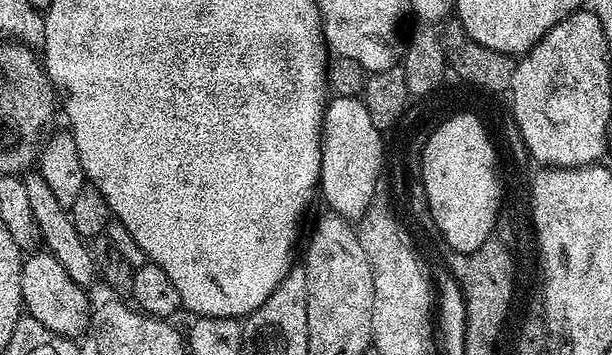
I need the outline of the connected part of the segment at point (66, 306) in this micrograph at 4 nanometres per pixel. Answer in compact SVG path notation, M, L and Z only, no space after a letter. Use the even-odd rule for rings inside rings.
M35 251L23 262L21 295L26 316L37 319L41 327L49 327L62 337L79 339L88 332L93 304L87 298L88 290L69 277L69 272L48 251Z

